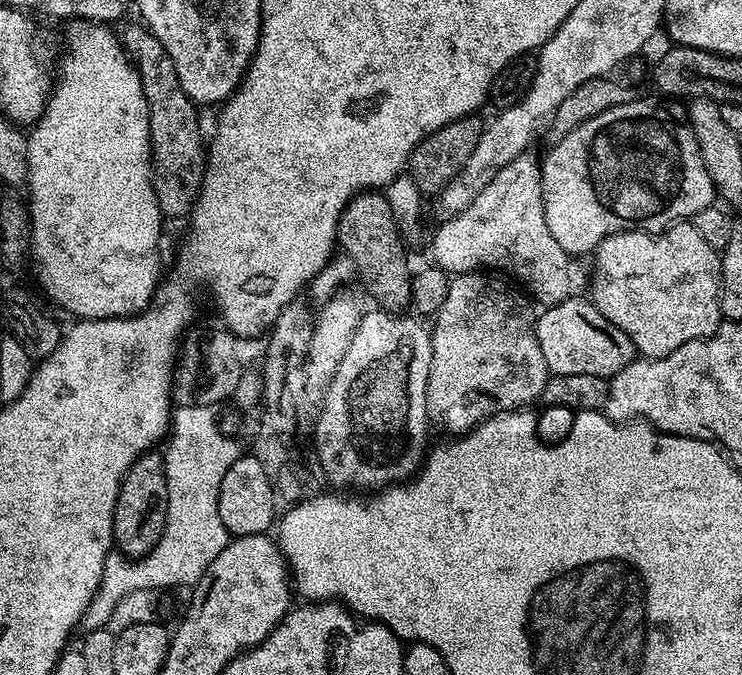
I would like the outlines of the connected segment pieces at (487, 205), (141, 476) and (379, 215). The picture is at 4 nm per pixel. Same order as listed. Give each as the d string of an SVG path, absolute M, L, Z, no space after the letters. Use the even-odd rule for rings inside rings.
M521 154L492 176L490 182L466 210L448 218L434 234L432 256L435 265L449 274L477 270L502 270L528 286L529 295L542 306L560 304L569 297L568 252L558 244L546 225L542 198L540 160Z
M149 450L134 461L120 484L112 523L115 547L129 558L147 556L162 538L166 526L167 506L168 479L164 473L164 457L159 451Z
M369 190L355 196L340 215L340 225L336 227L339 247L352 256L368 292L377 300L379 307L386 312L404 314L412 307L412 273L408 268L408 256L400 241L398 217L390 210L387 195Z

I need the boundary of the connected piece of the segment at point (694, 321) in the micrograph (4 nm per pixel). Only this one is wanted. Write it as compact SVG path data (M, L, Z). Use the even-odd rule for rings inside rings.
M677 222L671 228L659 233L642 232L639 230L618 230L613 236L605 236L596 246L594 253L596 259L596 273L592 276L592 293L590 299L595 304L596 309L610 322L614 322L614 326L618 326L618 330L622 330L622 334L626 334L626 338L630 338L630 342L636 347L637 353L644 358L655 358L665 356L674 350L678 350L678 346L682 346L691 340L703 340L705 336L712 336L720 329L722 323L722 289L720 286L720 257L717 249L713 248L710 242L706 242L706 238L702 238L702 234L698 234L695 223Z

